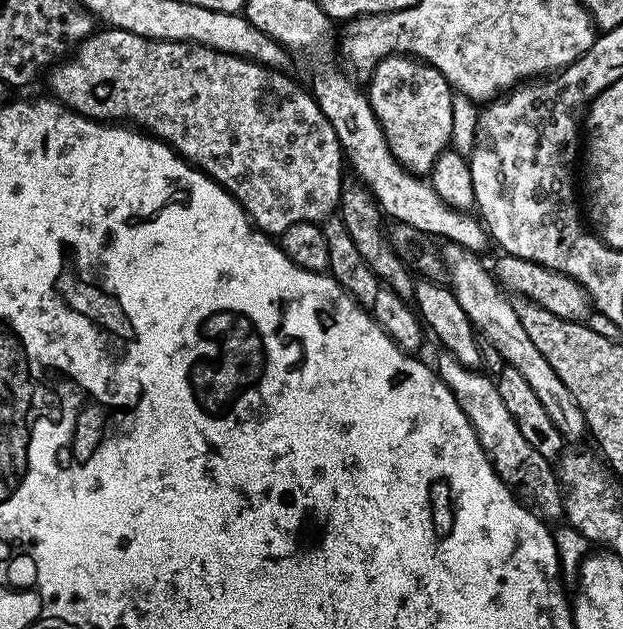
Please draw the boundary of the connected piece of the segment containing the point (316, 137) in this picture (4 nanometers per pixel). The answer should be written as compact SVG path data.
M101 27L94 32L92 37L82 41L68 57L52 66L48 70L48 77L49 89L53 92L50 94L62 105L73 109L76 113L82 113L84 117L90 117L92 121L102 123L129 122L138 130L148 131L158 141L164 141L179 156L184 157L190 165L200 169L202 173L208 175L215 183L219 183L229 192L245 208L245 214L249 216L254 226L263 233L279 235L283 231L287 231L287 227L291 227L291 223L303 223L304 221L323 223L338 212L343 180L343 172L341 173L343 154L339 139L335 135L335 127L331 127L327 115L323 115L312 92L304 84L301 86L299 82L292 81L281 69L270 69L267 65L260 65L258 61L248 61L246 57L240 57L234 53L218 53L216 49L194 41L156 41L147 39L143 35L135 35L131 31Z

